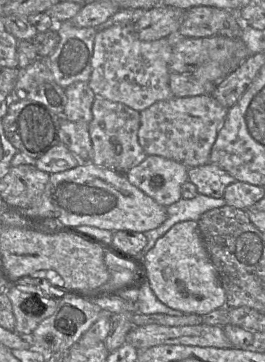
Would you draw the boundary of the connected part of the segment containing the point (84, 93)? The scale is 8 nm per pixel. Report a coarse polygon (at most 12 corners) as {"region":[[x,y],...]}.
{"region":[[87,82],[65,90],[64,116],[89,125],[95,94]]}

